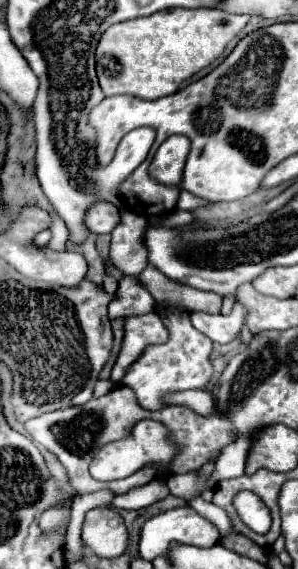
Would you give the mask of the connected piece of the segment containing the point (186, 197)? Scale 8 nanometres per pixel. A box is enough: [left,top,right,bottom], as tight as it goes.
[177,190,207,211]

